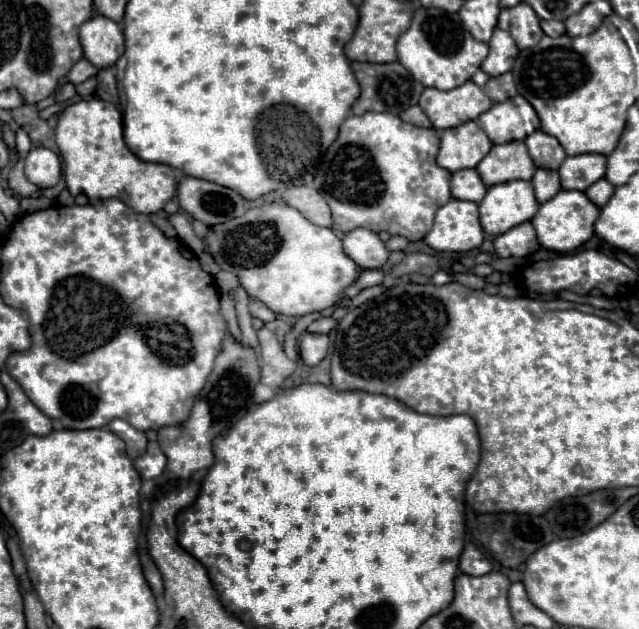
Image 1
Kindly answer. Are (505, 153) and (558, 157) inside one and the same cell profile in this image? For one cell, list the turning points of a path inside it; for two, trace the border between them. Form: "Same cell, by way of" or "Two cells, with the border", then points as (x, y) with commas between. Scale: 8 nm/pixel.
Two cells, with the border (525, 141), (525, 145), (528, 147), (528, 152), (530, 153), (530, 156), (532, 157), (532, 160), (534, 161), (534, 164), (537, 166), (537, 168)

